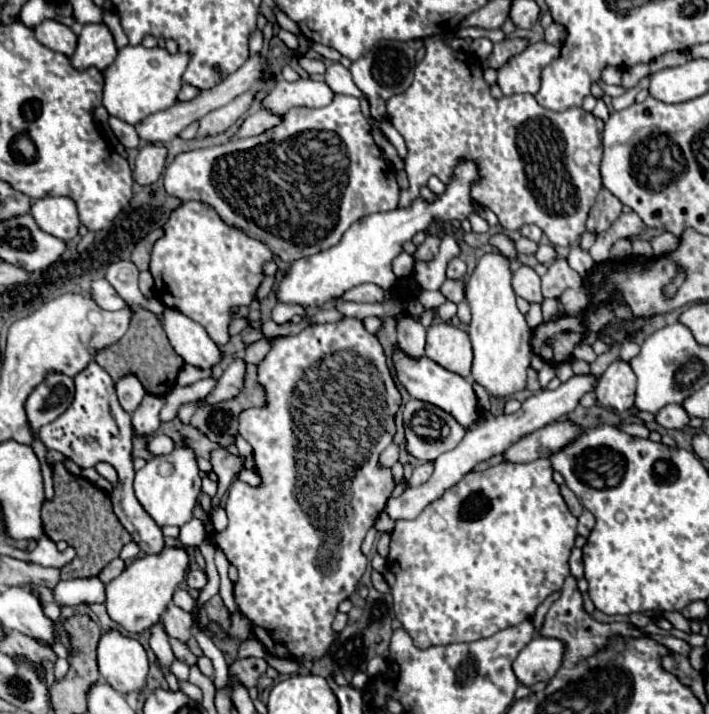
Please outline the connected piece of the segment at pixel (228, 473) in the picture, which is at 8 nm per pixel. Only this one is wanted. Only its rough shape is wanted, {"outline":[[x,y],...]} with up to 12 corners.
{"outline":[[226,449],[212,453],[218,493],[224,495],[242,469],[242,459]]}

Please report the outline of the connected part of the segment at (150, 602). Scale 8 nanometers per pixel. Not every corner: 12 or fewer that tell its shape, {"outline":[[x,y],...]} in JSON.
{"outline":[[204,523],[142,555],[106,585],[112,621],[138,633],[160,621],[184,581]]}

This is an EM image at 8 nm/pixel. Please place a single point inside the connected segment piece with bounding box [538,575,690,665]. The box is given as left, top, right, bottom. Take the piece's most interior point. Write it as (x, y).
(566, 620)

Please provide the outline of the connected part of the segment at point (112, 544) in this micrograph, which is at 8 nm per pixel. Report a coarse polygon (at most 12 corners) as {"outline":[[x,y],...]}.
{"outline":[[54,465],[44,533],[78,551],[62,579],[96,577],[132,537],[102,489]]}

